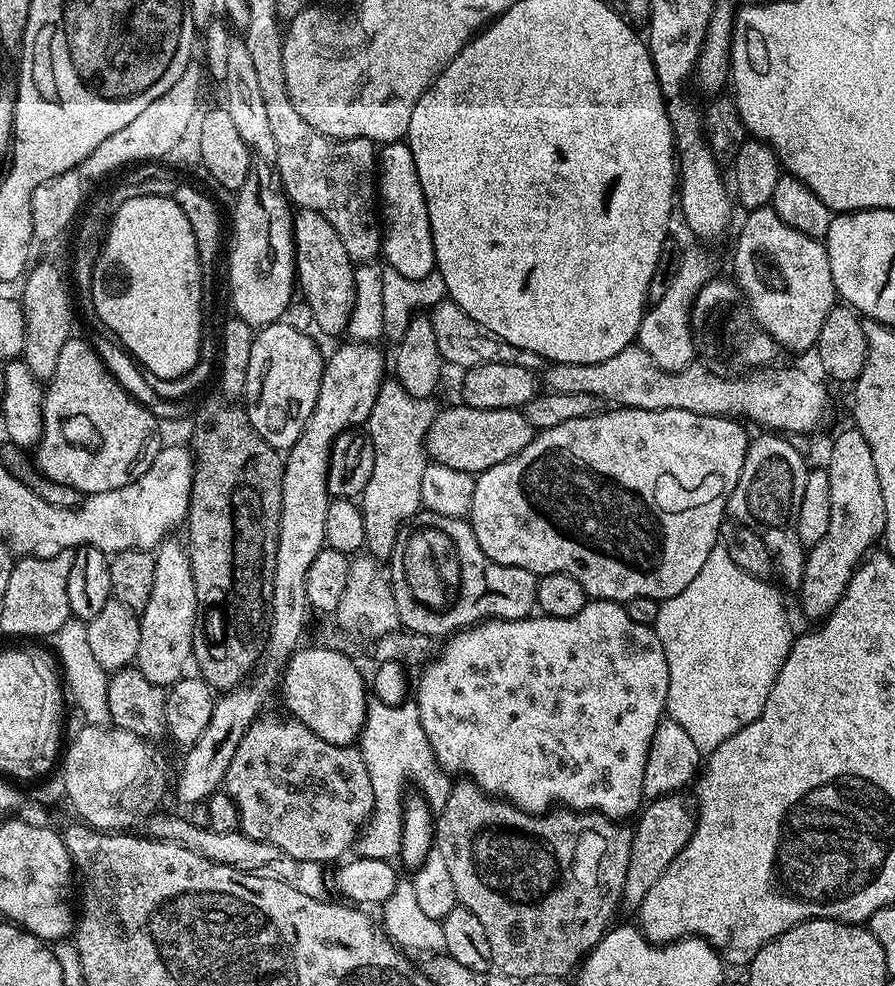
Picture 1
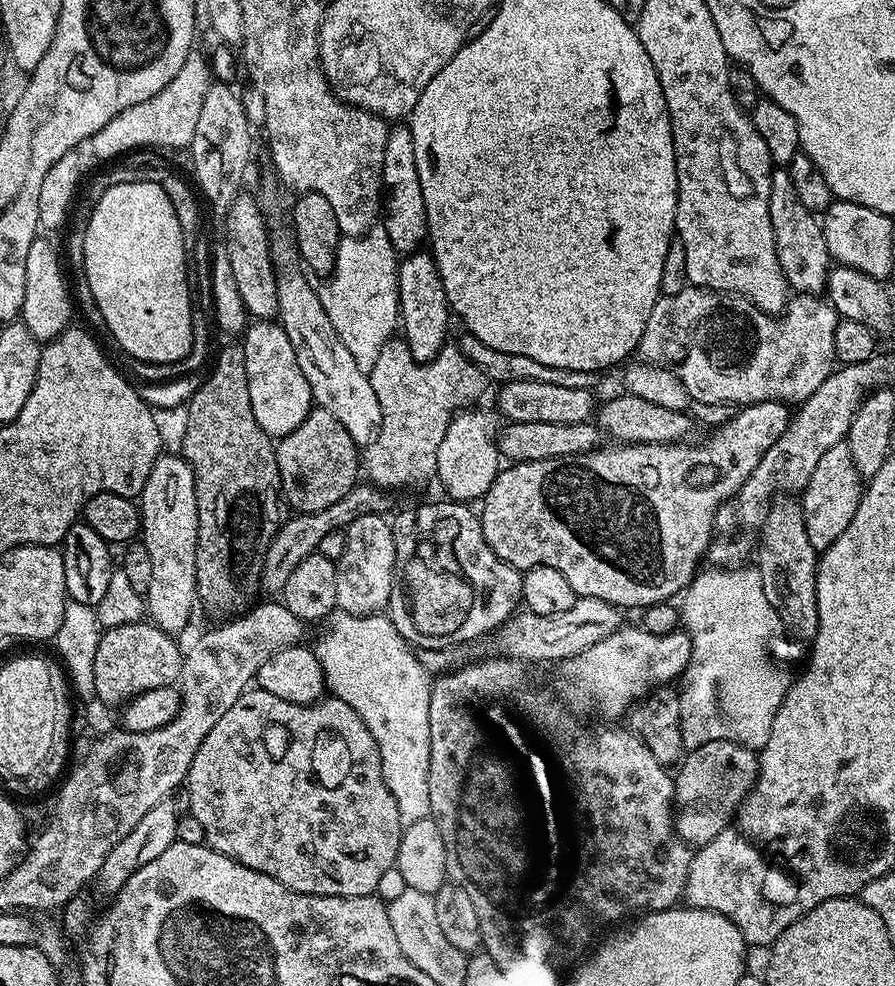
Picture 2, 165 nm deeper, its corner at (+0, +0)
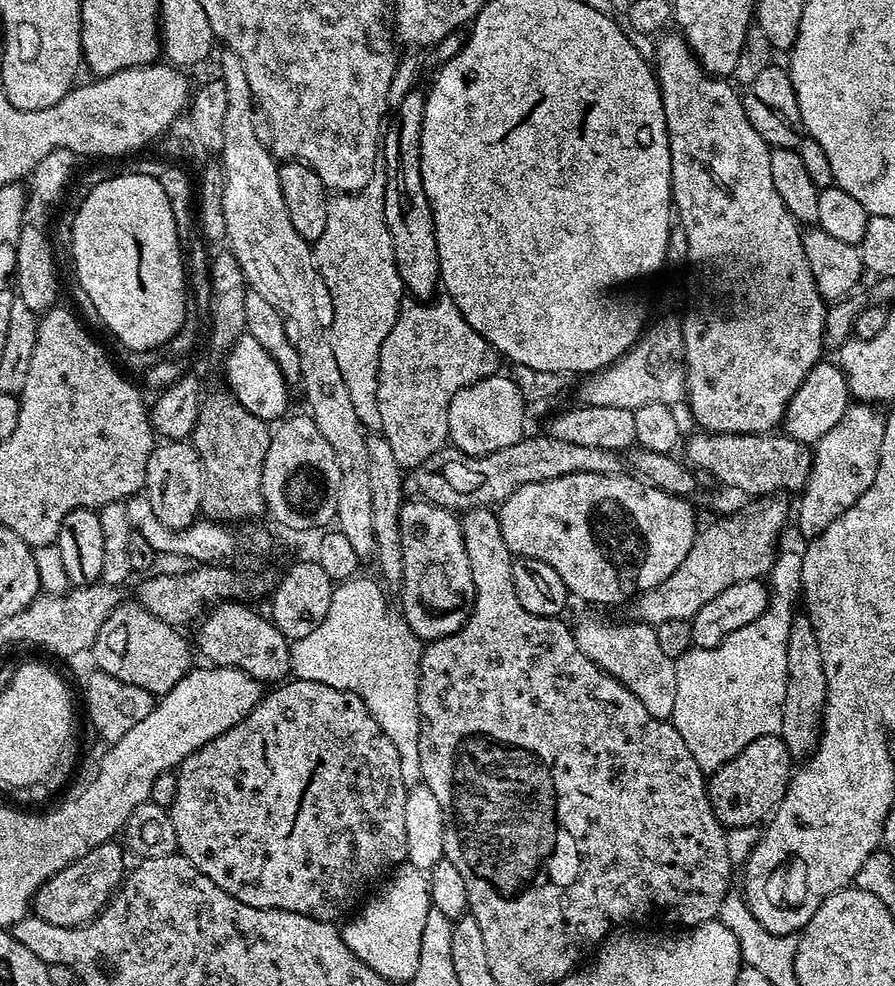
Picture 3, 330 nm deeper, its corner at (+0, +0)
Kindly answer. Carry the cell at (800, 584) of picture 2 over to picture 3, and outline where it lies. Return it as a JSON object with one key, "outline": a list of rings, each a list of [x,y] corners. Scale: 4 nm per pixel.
{"outline":[[[793,615],[790,638],[786,642],[786,670],[786,698],[782,702],[782,726],[778,735],[793,758],[807,758],[820,740],[820,724],[824,721],[826,702],[826,670],[822,670],[822,650],[807,615]]]}

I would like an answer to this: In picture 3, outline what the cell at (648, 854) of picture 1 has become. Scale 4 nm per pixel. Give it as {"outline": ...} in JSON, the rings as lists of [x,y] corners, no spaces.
{"outline":[[[763,735],[750,742],[730,762],[722,765],[707,781],[708,800],[715,817],[725,829],[751,828],[765,821],[788,789],[794,758],[779,735]]]}

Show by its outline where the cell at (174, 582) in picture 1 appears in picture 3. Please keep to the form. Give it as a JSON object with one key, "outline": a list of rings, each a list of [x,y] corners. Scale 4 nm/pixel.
{"outline":[[[183,440],[160,442],[153,447],[150,462],[146,462],[143,495],[147,496],[155,516],[170,528],[185,528],[195,524],[201,515],[200,499],[204,489],[204,467],[191,443]]]}

